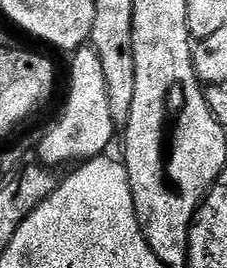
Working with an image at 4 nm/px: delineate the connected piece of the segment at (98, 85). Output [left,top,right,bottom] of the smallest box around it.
[37,45,116,169]

